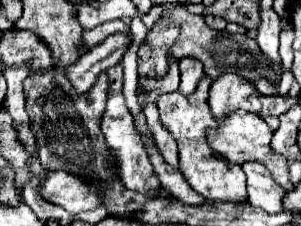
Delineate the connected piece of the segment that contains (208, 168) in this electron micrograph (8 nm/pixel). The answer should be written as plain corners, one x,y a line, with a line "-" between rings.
204,76
198,82
198,88
194,94
184,96
180,92
162,94
158,98
158,110
160,110
160,122
172,132
172,136
178,142
180,150
180,172
184,174
186,182
204,198
220,198
228,202
244,202
246,200
246,174
240,166
234,166
226,162
222,156
214,154
206,142
206,130
208,126
218,126
214,120
210,106
208,106
208,90
212,80

